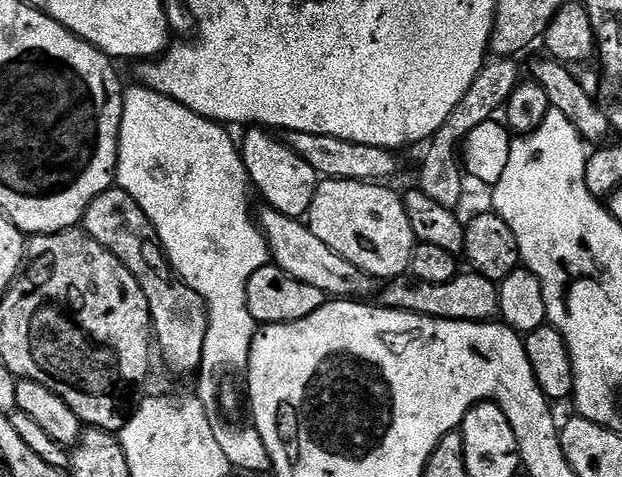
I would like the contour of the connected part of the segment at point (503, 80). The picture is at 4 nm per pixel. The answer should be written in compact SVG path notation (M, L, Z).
M513 57L487 61L476 80L472 80L472 88L468 88L460 104L452 108L452 116L448 116L448 120L444 120L444 124L435 132L433 138L429 139L417 185L429 198L436 200L436 204L451 208L458 208L461 204L464 170L460 165L460 147L465 142L468 132L472 132L472 128L491 121L495 117L494 110L501 111L508 96L512 96L520 81L518 66L514 62L517 61Z

